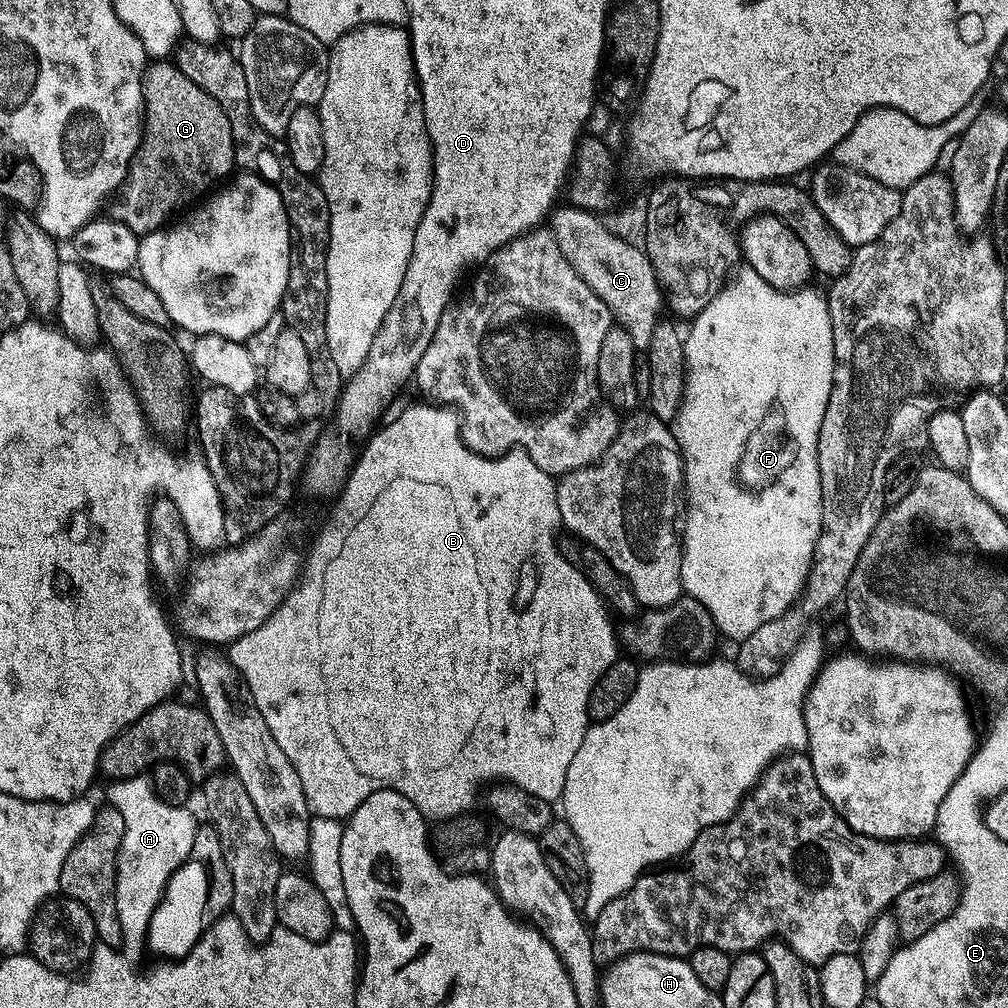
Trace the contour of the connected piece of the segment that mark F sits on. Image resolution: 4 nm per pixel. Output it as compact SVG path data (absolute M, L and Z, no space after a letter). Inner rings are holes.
M744 266L739 271L695 316L691 321L692 329L684 336L688 381L684 387L684 400L671 425L676 445L680 447L680 459L684 466L682 488L686 493L686 515L682 520L682 586L691 599L697 600L712 615L712 623L717 633L721 637L729 636L733 642L745 640L747 636L754 634L754 630L758 630L758 626L762 626L762 622L770 622L770 618L792 607L804 589L812 551L820 536L818 430L826 414L826 402L830 398L830 386L834 378L834 338L827 299L821 293L819 296L816 292L808 292L809 290L797 290L791 294L780 292L770 286L770 282L762 282L762 278L758 278L752 268Z

